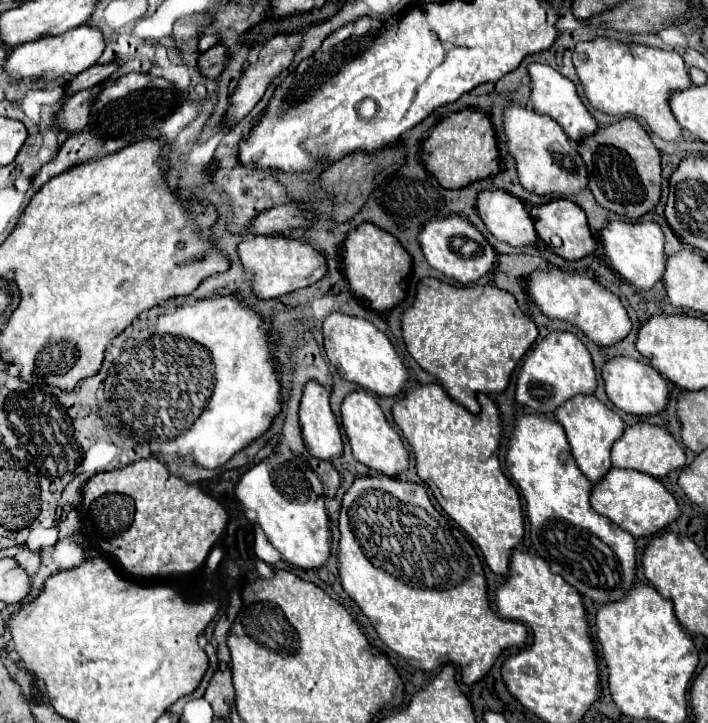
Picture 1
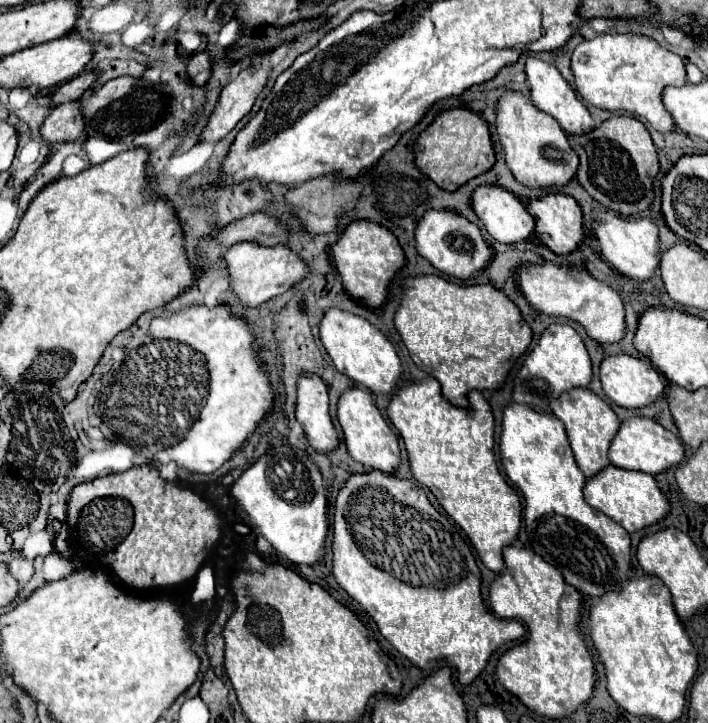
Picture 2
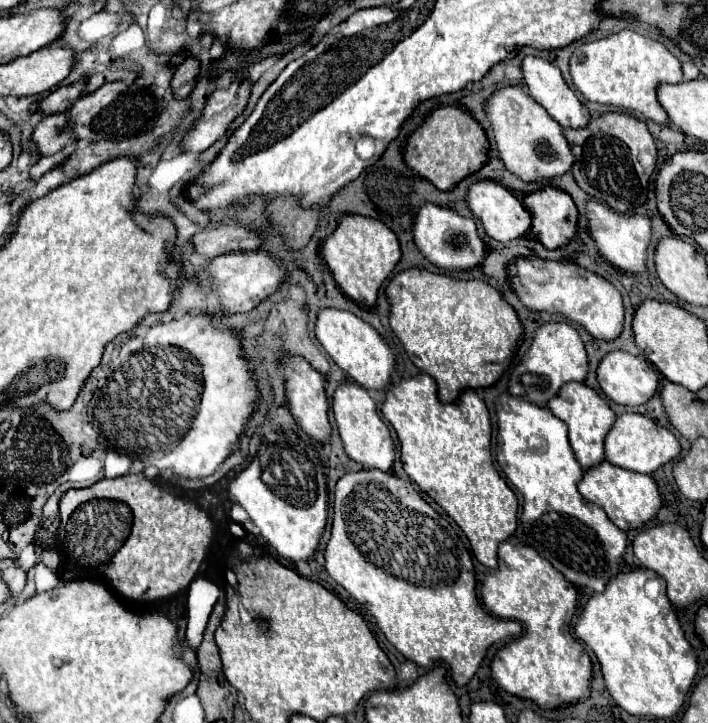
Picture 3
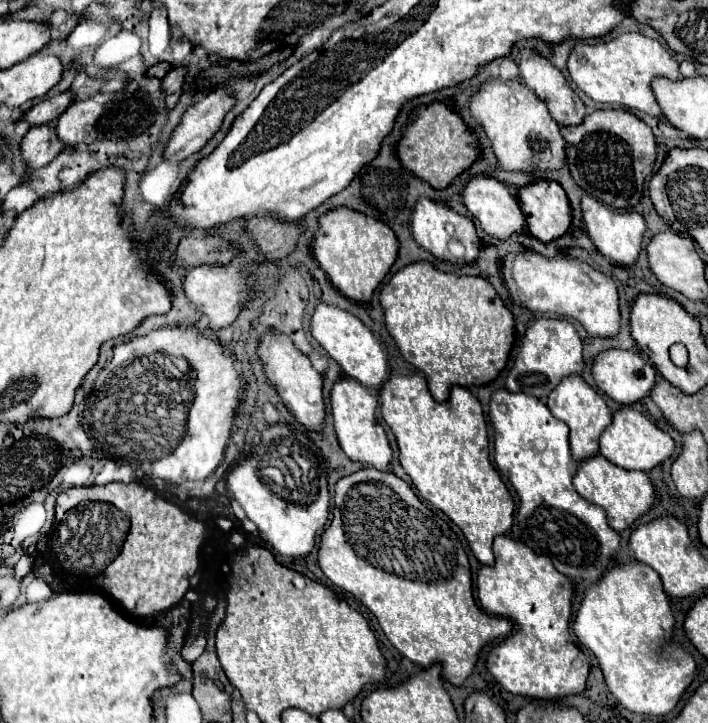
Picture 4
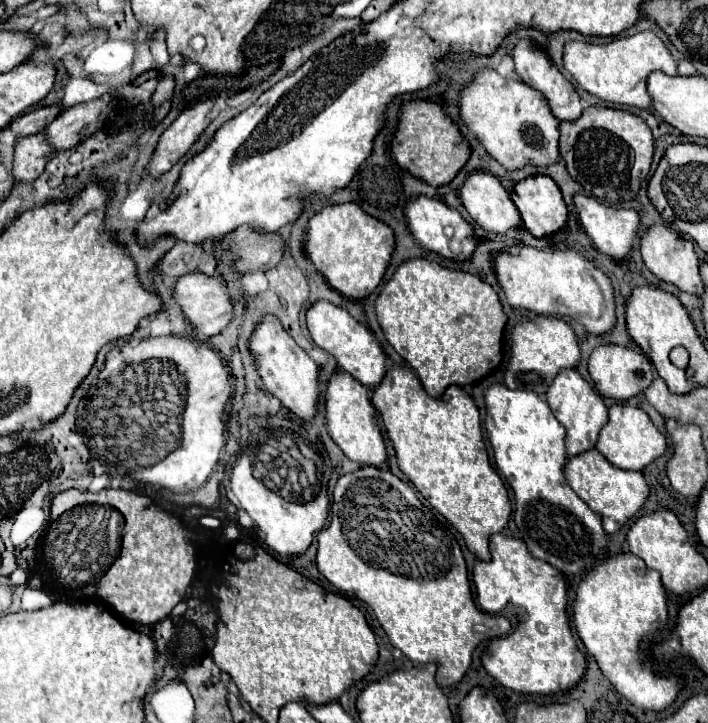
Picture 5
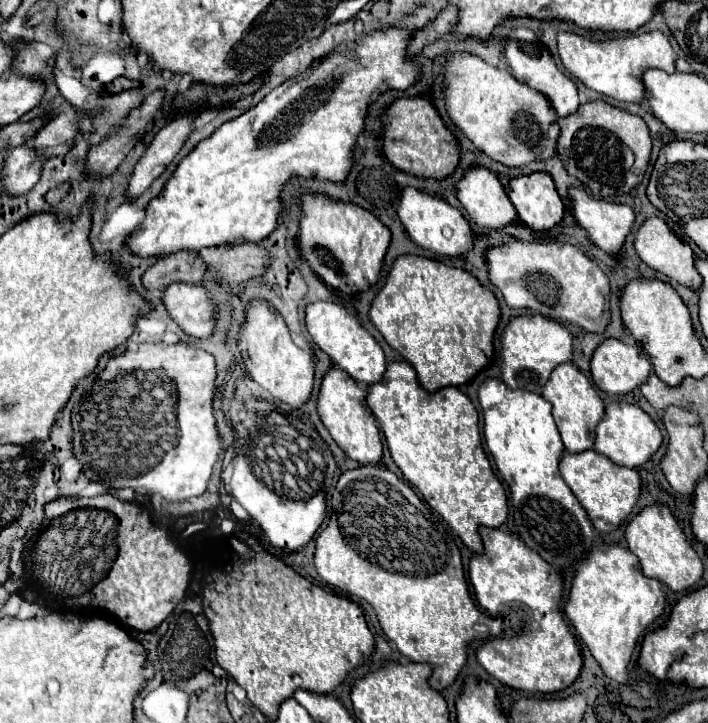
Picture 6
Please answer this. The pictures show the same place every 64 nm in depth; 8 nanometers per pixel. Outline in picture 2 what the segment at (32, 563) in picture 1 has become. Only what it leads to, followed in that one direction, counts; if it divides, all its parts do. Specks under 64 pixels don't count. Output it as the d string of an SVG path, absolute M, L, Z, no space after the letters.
M14 558L8 566L10 566L10 574L12 574L16 580L20 580L20 582L18 582L20 586L24 586L24 584L32 578L32 574L34 574L32 562L28 562L28 560L24 560L24 558Z

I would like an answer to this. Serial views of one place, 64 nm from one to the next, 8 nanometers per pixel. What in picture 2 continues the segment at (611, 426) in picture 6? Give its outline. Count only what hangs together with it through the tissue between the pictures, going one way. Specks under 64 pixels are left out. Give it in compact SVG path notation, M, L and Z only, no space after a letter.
M630 416L630 418L622 420L616 436L612 438L608 458L610 458L610 464L618 466L618 468L658 474L658 472L682 462L684 446L672 432L662 428L658 422L644 418L644 416Z

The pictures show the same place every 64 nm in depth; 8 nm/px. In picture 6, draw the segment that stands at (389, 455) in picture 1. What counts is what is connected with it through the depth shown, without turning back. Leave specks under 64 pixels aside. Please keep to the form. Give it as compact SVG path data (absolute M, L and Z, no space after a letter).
M332 366L320 386L318 394L318 414L322 424L328 428L336 444L344 450L344 454L358 464L378 464L382 458L382 440L380 440L380 430L376 426L374 414L366 406L366 390L360 388L344 370L338 366Z

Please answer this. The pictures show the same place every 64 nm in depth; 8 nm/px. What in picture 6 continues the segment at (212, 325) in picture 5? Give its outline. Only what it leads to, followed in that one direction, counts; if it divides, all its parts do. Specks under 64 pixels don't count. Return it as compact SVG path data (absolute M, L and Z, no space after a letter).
M170 284L164 290L162 304L188 336L204 338L212 334L214 304L200 284Z

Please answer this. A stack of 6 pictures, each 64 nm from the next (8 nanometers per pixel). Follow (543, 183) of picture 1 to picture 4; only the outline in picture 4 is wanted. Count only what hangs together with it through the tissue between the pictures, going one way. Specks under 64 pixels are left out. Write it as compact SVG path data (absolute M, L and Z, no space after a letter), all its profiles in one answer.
M490 76L478 88L478 92L472 94L468 108L472 118L482 126L482 130L486 130L500 168L514 172L532 172L556 170L566 164L564 138L560 136L558 122L550 116L546 104L522 82L504 82L498 76Z

